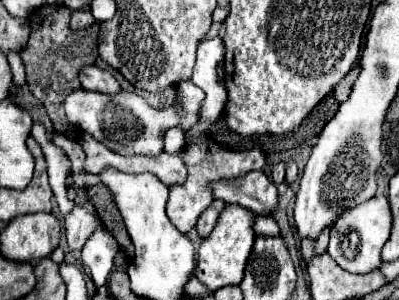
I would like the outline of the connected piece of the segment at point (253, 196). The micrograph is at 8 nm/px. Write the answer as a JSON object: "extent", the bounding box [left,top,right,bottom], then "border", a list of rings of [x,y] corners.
{"extent":[213,171,279,217],"border":[[[251,171],[241,179],[217,181],[213,183],[213,195],[225,203],[239,203],[241,207],[263,217],[273,215],[273,209],[279,201],[277,187],[263,171]]]}

